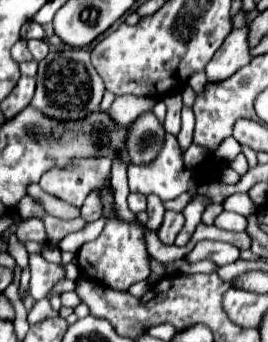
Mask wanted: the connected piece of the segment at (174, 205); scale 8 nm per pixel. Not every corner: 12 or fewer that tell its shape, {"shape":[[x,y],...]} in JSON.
{"shape":[[178,195],[164,203],[166,210],[182,212],[190,195]]}

